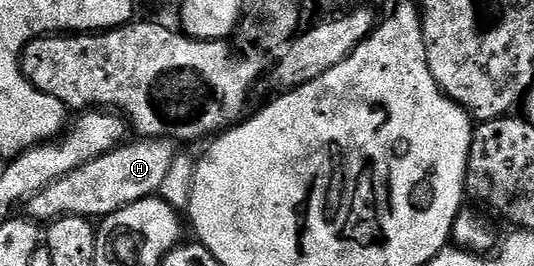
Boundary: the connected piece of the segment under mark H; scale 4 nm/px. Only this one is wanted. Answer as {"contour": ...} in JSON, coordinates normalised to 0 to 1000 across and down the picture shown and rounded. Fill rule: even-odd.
{"contour":[[[258,519],[253,530],[253,541],[230,538],[202,579],[82,699],[56,752],[47,756],[47,808],[64,835],[110,827],[116,812],[189,820],[208,812],[247,759],[262,759],[290,733],[300,684],[307,684],[307,665],[315,654],[315,624],[322,624],[330,583],[328,545],[315,526],[279,519]]]}

